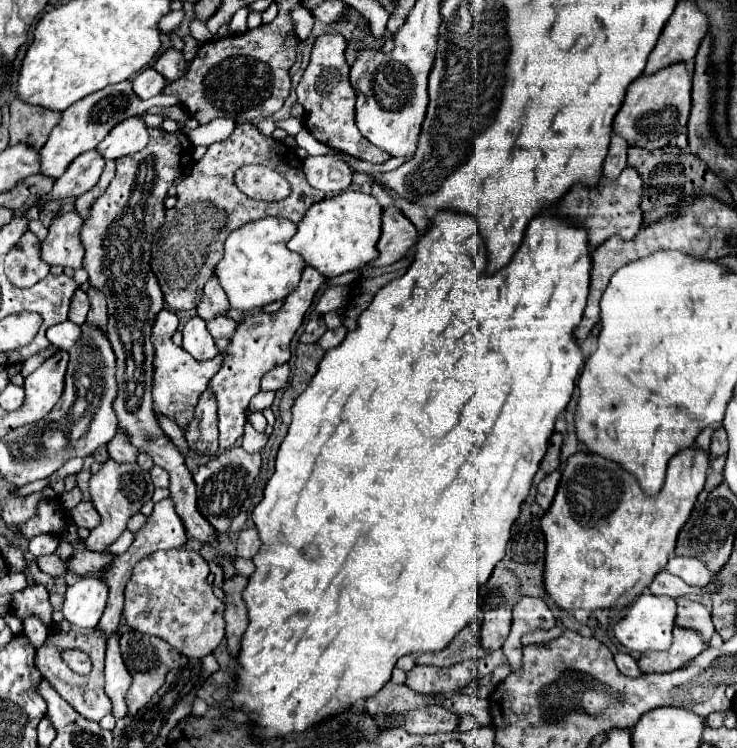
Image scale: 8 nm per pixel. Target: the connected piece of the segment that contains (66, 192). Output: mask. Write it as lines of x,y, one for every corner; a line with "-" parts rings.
86,151
78,155
66,173
54,183
54,189
50,191
50,199
66,199
66,197
80,197
86,193
102,175
106,159
96,151

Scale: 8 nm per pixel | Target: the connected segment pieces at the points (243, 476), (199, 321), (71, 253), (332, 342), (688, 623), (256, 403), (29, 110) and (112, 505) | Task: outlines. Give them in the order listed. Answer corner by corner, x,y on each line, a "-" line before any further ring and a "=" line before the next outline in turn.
230,447
222,455
202,465
194,475
194,483
198,489
198,511
218,533
230,531
230,523
240,513
242,503
248,497
248,489
252,487
254,479
260,473
260,467
262,467
260,453
246,453
242,447
=
192,317
184,329
182,329
182,335
184,335
184,349
200,359
200,361
206,361
206,359
212,359
218,349
214,345
214,337
210,337
210,331
206,329
206,321
202,317
=
70,211
62,217
54,217
48,237
42,241
42,259
48,265
62,265
80,269
84,261
84,249
80,241
82,217
78,211
=
344,325
338,327
338,329
328,329
328,331
318,339
318,345
320,345
322,349
336,347
336,345
344,339
344,335
346,335
346,327
344,327
=
680,597
676,599
678,603
678,615
676,615
676,625
680,627
690,627
690,629
696,629
702,633
704,641
708,643
712,633
714,633
714,625
712,625
712,619
710,619
710,611
698,603
698,601
692,601
692,599
686,599
686,597
=
260,391
260,393
250,401
250,411
262,411
262,409
270,407
272,401
274,401
274,393
272,393
272,391
268,391
268,393
=
14,99
10,103
10,145
28,143
34,149
40,149
48,141
48,135
54,125
58,125
60,117
62,113
38,109
=
112,459
104,461
102,471
92,475
92,479
90,479
90,497
92,497
96,511
102,517
102,523
90,531
90,537
86,539
86,547
92,551
94,549
106,551
122,535
122,531
126,531
130,517
136,515
142,509
142,505
152,499
152,493
154,493
154,483
150,479
150,473
144,471
140,465
136,465
136,463
122,465

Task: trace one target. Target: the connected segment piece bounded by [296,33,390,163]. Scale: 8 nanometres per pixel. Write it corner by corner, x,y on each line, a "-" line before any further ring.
324,33
314,41
308,69
296,87
298,103
306,109
304,125
320,143
332,149
368,163
384,163
390,159
390,155
366,141
366,137
362,137
354,125
354,87
350,85
350,67
344,61
344,51
346,41
338,33

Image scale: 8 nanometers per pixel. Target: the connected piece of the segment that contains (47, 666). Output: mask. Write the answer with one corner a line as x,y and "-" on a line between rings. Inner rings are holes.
94,629
92,633
52,633
46,643
36,651
36,667
50,681
50,685
58,691
60,697
64,697
78,713
88,720
99,722
104,716
111,713
112,704
110,697
104,695
104,653
106,653
106,635
100,629
-
62,649
80,649
90,655
92,671
88,675
74,673
60,657

